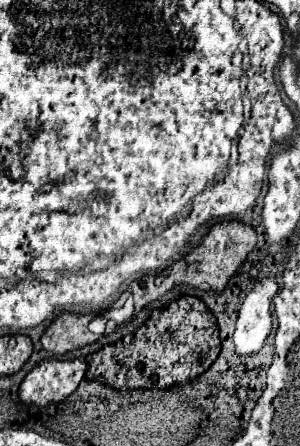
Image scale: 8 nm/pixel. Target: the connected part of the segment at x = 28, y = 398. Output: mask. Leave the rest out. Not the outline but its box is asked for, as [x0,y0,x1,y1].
[20,360,86,406]

